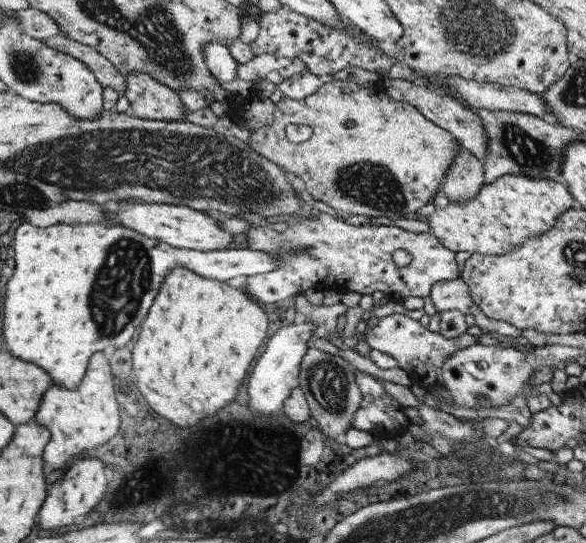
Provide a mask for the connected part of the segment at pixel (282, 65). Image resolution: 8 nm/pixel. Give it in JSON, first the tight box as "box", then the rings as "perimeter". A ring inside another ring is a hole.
{"box":[238,53,308,85],"perimeter":[[[270,53],[256,55],[248,63],[238,64],[238,77],[252,83],[264,79],[279,85],[284,79],[308,71],[308,67],[300,59],[276,57]]]}

